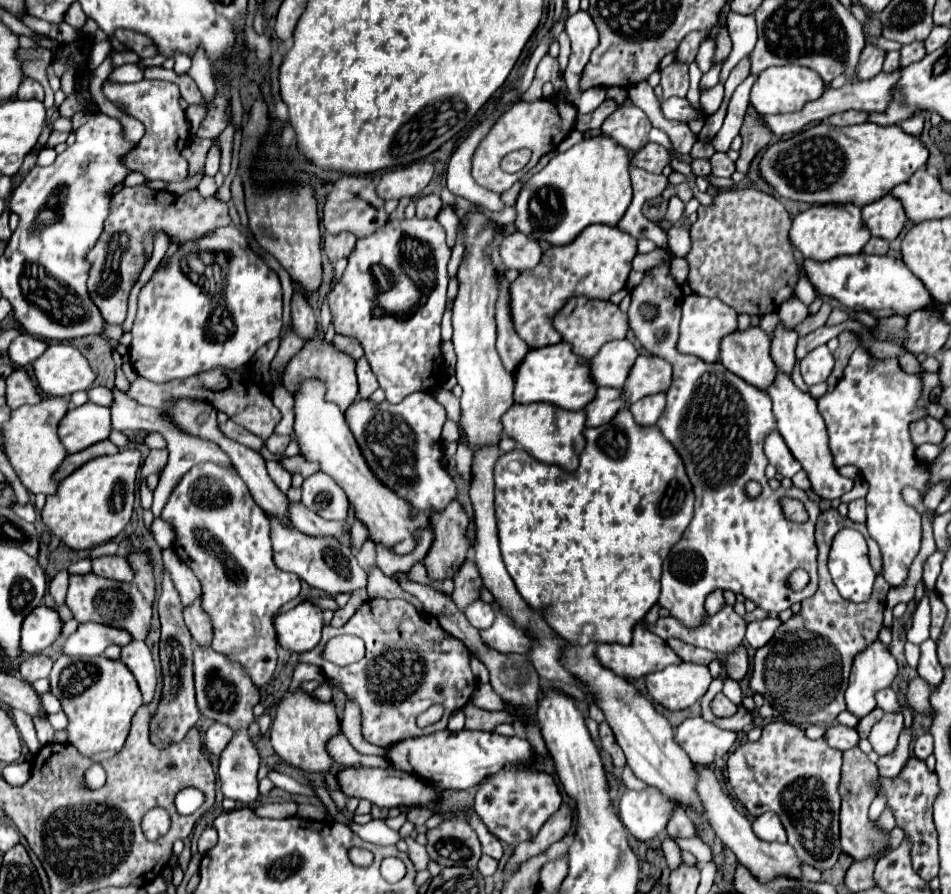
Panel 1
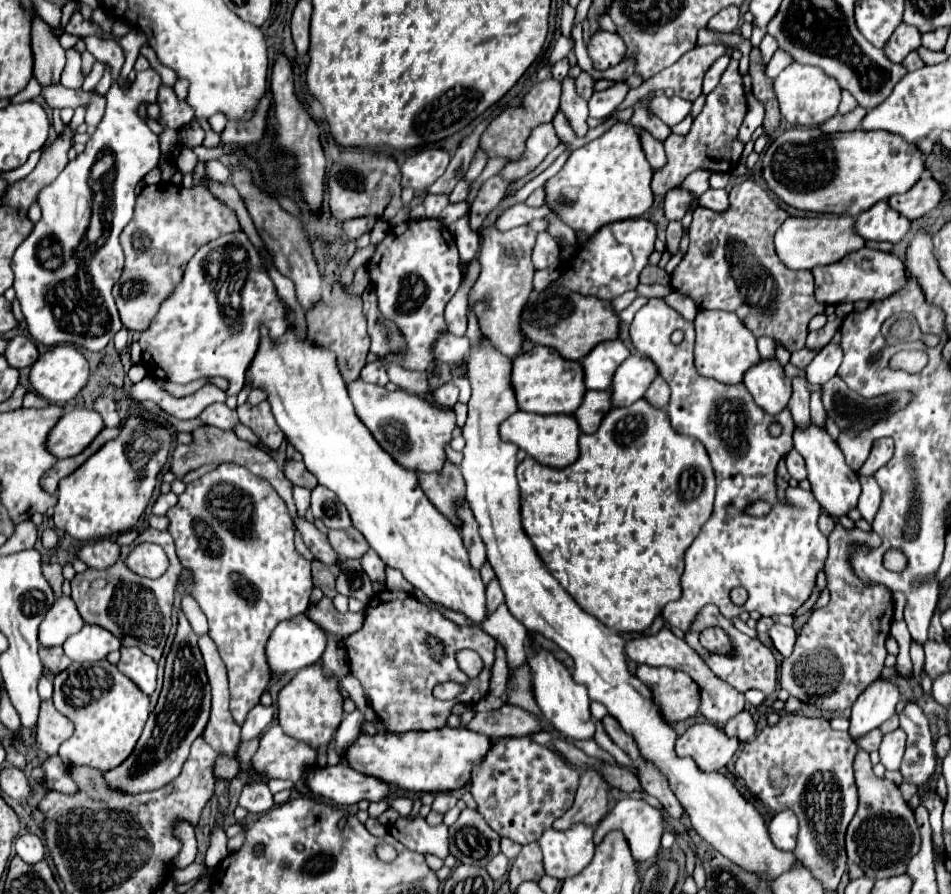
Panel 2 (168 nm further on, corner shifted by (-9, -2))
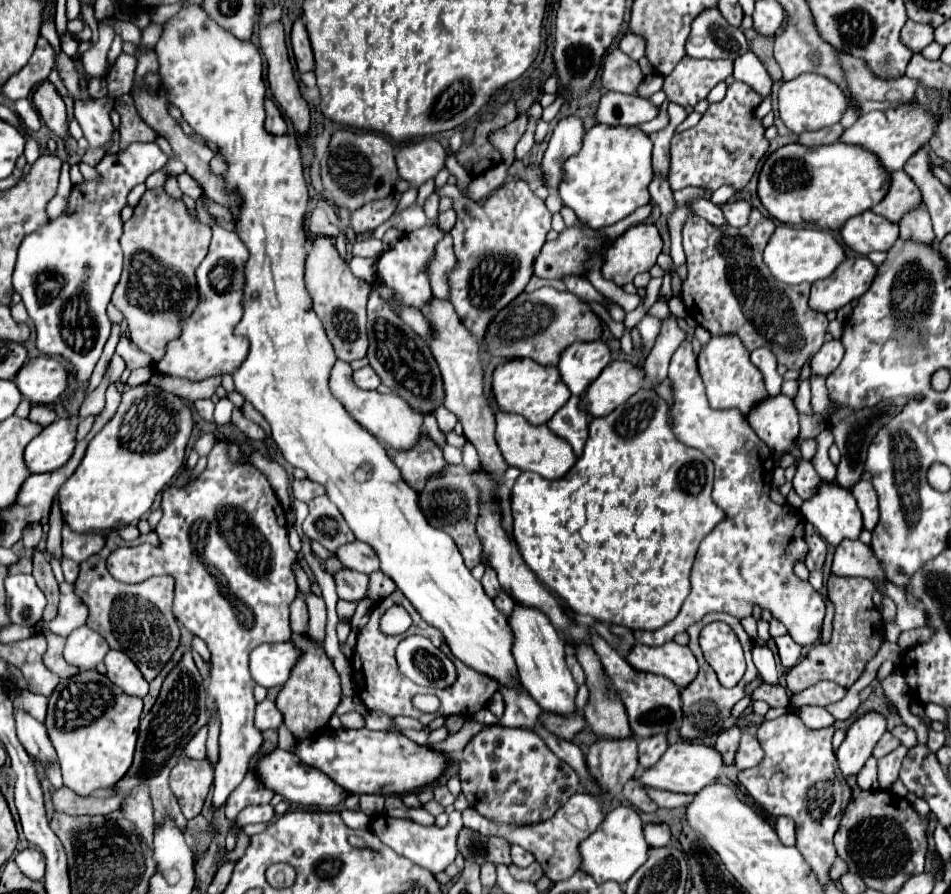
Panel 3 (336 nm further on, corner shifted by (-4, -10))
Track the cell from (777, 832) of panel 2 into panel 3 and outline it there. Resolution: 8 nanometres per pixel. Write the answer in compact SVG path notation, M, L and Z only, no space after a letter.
M780 816L776 820L776 828L774 830L776 830L776 834L778 834L778 838L780 838L782 844L794 846L794 822L792 822L792 818Z

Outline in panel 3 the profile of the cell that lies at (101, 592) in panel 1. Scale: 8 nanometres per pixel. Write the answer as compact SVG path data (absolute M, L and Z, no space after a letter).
M116 530L106 534L106 546L102 552L88 558L84 564L80 564L80 574L74 582L76 596L88 606L88 620L86 626L102 634L112 650L124 652L144 674L148 682L156 678L156 674L164 668L164 664L170 660L178 646L180 630L176 624L176 618L172 614L172 598L174 598L174 578L172 576L154 576L140 584L122 584L112 578L112 574L106 568L106 558L116 548L122 546L136 546L136 544L154 544L158 546L156 534L140 536L134 542L124 542Z

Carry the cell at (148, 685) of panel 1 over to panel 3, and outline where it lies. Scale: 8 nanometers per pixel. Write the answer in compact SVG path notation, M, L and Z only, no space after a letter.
M110 650L104 658L106 662L106 676L120 686L128 696L136 696L136 698L144 698L148 694L148 682L144 680L144 676L138 672L138 668L134 666L134 662L124 656L118 650Z

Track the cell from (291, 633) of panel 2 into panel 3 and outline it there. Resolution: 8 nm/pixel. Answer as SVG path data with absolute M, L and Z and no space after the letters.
M292 640L258 646L250 654L250 674L254 682L264 688L286 684L300 652L302 650Z

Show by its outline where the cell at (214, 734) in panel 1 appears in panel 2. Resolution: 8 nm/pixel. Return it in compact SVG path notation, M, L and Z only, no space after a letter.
M257 704L257 706L247 714L245 724L241 726L241 738L243 738L243 740L251 740L251 738L261 736L261 732L271 724L273 716L275 716L275 708L273 708L273 706Z

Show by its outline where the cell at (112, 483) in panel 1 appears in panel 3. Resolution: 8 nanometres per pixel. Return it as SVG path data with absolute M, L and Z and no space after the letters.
M142 384L130 388L122 394L122 402L118 406L116 416L94 436L88 444L86 456L82 458L76 474L64 482L58 490L58 504L62 510L62 522L76 530L84 532L108 532L118 530L126 524L138 524L138 520L150 510L156 494L170 482L170 478L178 472L184 462L184 450L192 434L192 412L188 404L176 396L162 392L150 384Z

